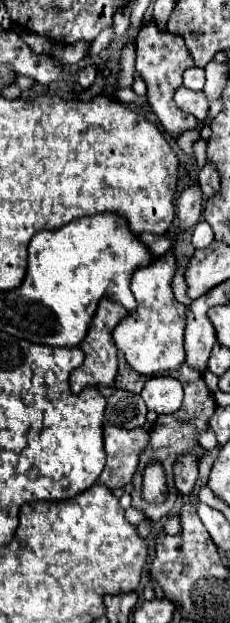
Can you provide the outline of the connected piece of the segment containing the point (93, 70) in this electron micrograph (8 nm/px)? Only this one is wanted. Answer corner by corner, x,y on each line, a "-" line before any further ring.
89,64
83,70
79,70
79,84
81,84
81,88
89,88
95,82
95,76
97,76
97,66
95,64

